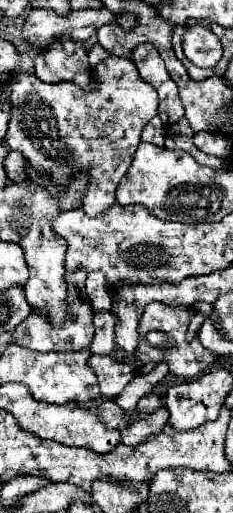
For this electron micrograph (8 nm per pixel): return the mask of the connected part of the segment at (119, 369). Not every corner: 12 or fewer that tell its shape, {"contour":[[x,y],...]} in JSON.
{"contour":[[94,354],[88,364],[104,398],[118,396],[134,378],[130,364]]}

